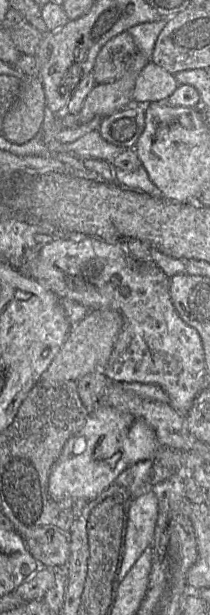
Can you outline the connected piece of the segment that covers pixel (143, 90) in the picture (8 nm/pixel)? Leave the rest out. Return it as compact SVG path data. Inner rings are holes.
M149 62L136 79L132 94L133 104L147 105L152 102L165 102L177 87L178 83L174 74Z

